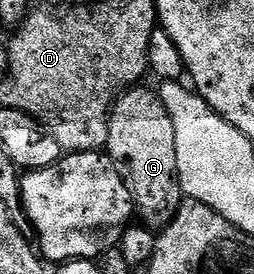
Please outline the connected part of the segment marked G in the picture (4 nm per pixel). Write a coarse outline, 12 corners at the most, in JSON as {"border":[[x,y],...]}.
{"border":[[159,93],[114,101],[105,151],[137,219],[161,230],[184,199]]}

